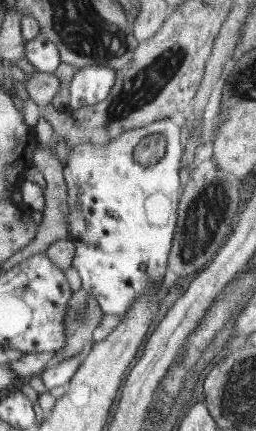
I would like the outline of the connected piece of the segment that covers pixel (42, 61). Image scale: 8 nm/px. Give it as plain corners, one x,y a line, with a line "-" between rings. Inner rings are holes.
41,32
35,40
25,40
26,59
39,72
55,74
61,65
60,48

